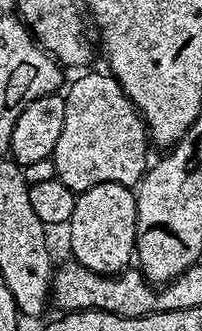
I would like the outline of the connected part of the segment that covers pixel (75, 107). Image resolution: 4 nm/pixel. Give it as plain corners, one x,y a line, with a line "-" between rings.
110,72
87,73
65,89
65,128
55,148
55,175
75,194
101,183
138,186
149,168
149,137
131,100

